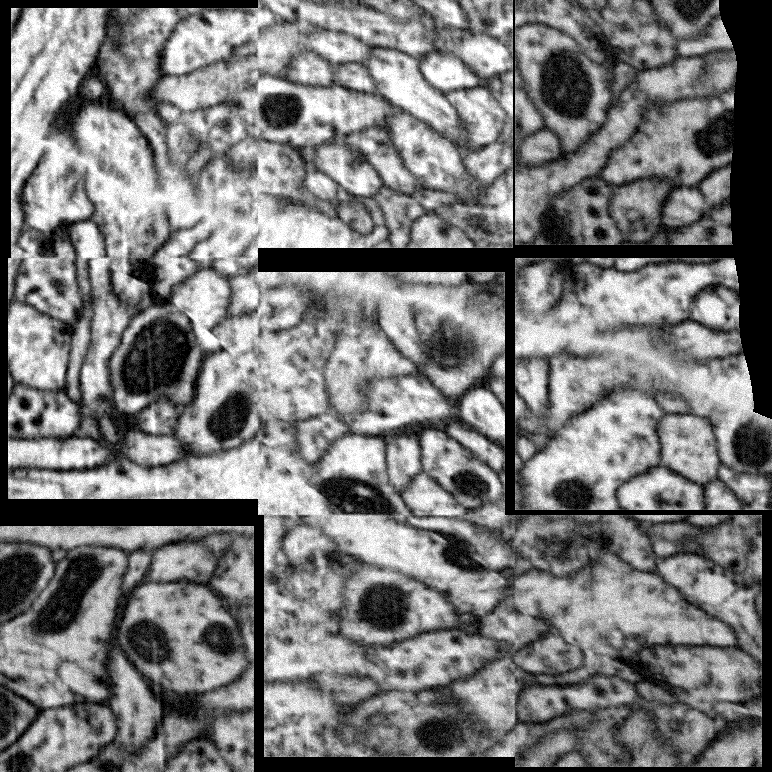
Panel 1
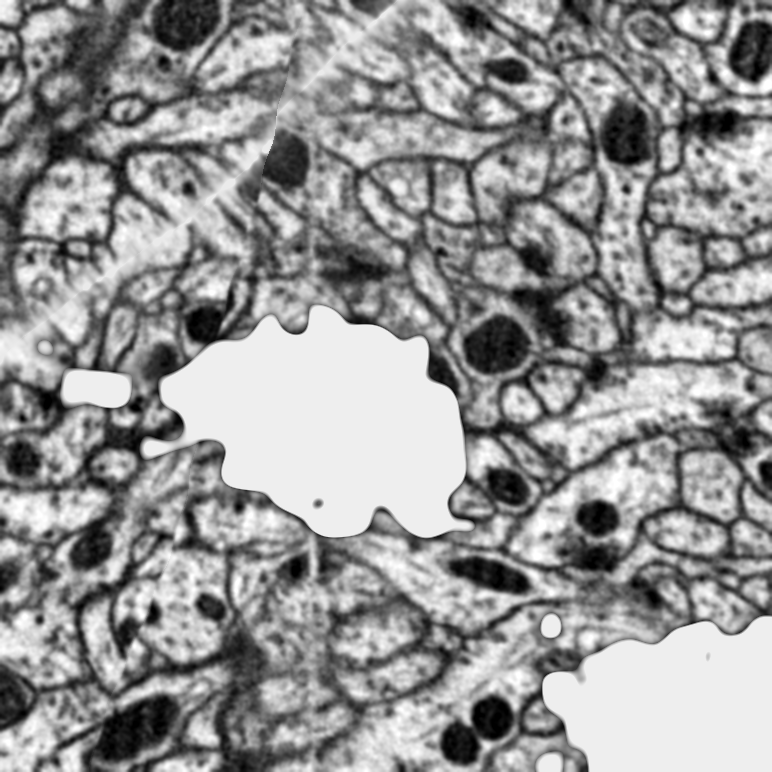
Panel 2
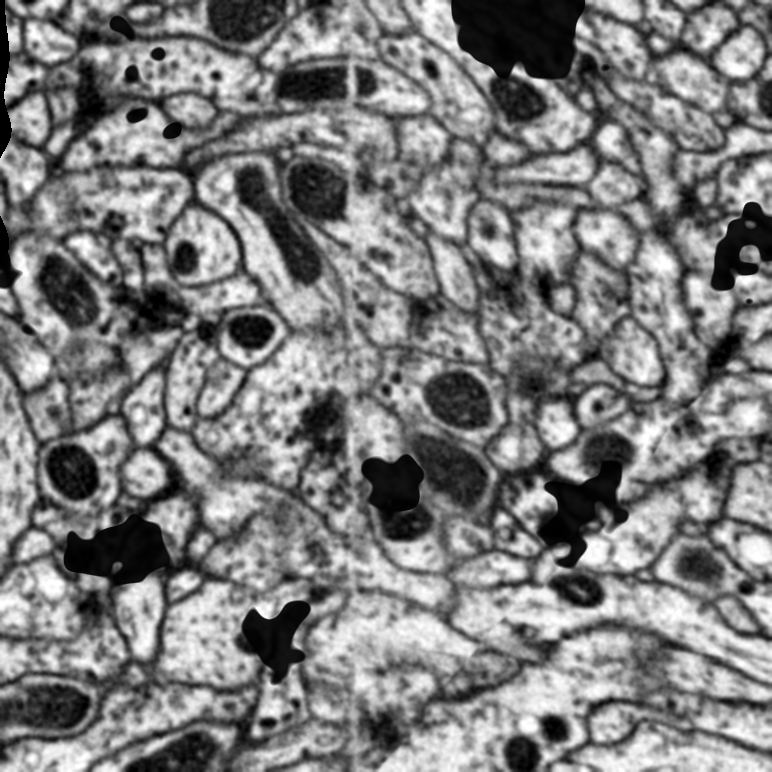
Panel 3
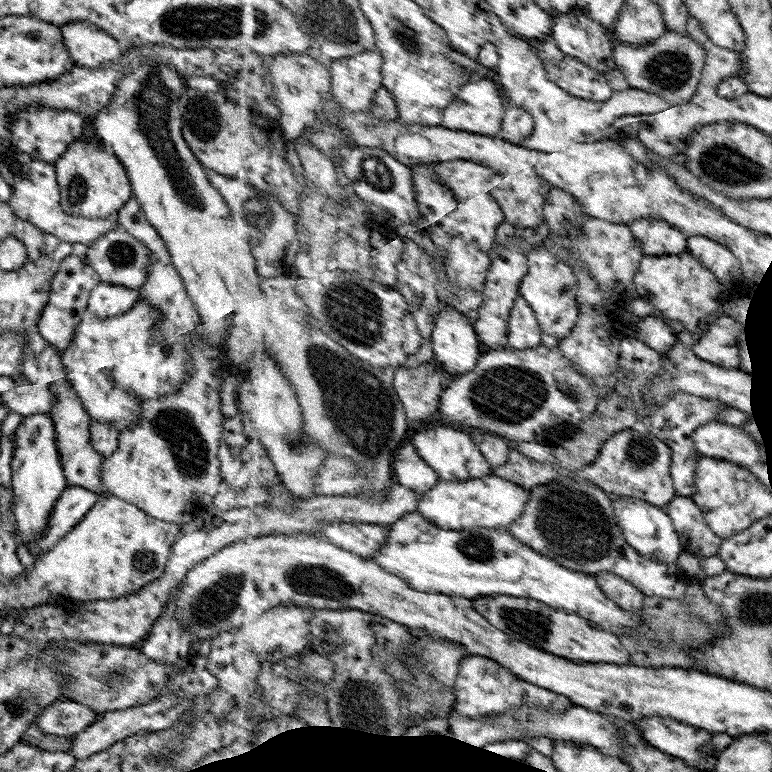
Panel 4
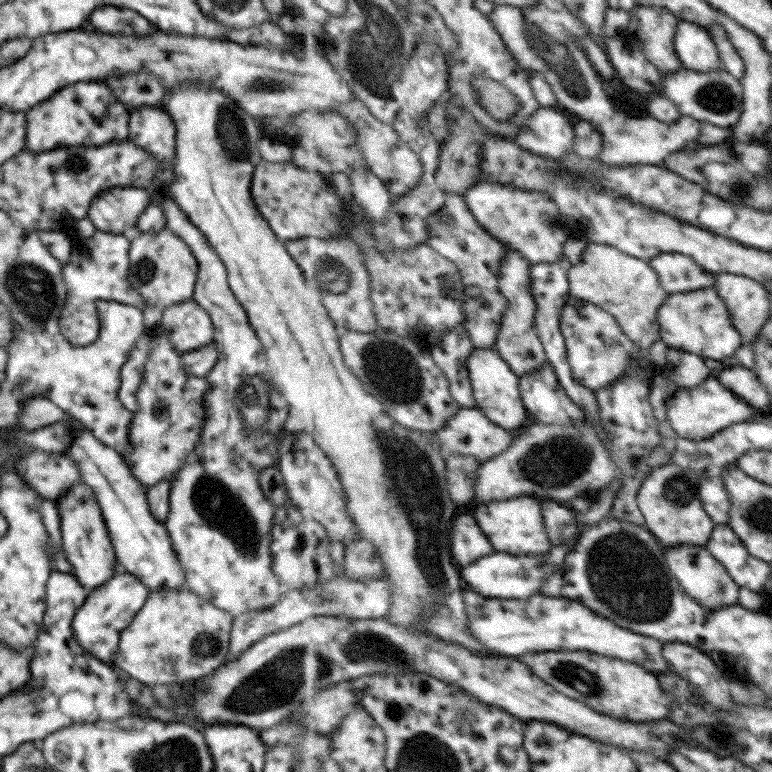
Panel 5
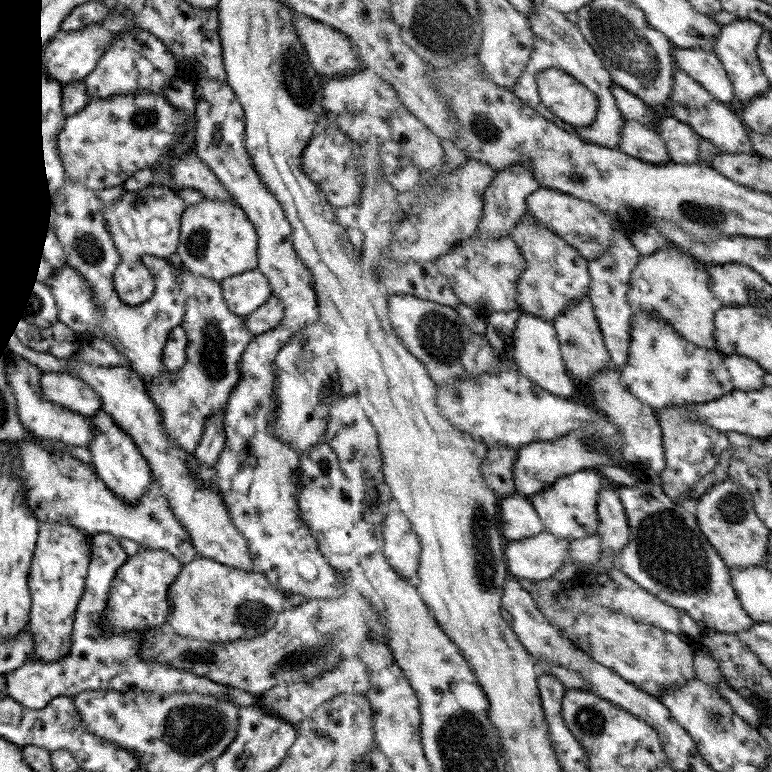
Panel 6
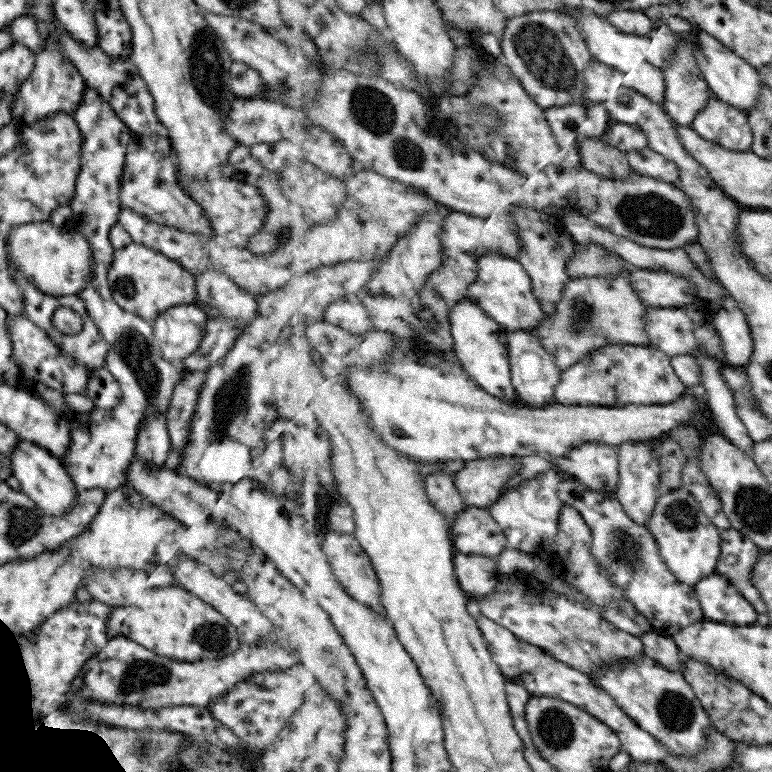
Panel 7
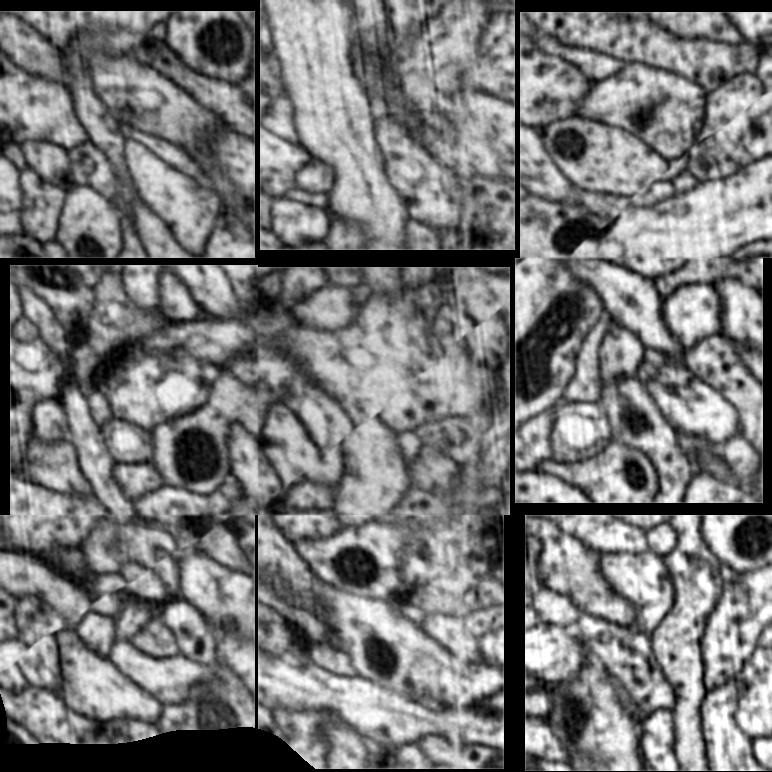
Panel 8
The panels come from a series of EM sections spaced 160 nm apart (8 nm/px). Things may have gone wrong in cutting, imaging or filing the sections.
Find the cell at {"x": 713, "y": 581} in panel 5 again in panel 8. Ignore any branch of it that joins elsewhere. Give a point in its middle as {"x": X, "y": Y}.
{"x": 49, "y": 162}

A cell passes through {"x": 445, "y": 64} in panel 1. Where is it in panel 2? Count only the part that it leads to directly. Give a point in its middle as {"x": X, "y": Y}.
{"x": 490, "y": 109}

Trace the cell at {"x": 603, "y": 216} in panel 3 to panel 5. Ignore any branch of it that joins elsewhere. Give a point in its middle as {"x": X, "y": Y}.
{"x": 531, "y": 222}

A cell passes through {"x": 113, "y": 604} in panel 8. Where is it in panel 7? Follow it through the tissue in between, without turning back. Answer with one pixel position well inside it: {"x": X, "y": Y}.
{"x": 760, "y": 183}

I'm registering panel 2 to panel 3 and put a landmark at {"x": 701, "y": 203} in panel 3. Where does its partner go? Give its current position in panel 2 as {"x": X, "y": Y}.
{"x": 662, "y": 172}

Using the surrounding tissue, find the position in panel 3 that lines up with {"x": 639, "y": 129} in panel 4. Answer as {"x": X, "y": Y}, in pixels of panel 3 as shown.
{"x": 719, "y": 186}

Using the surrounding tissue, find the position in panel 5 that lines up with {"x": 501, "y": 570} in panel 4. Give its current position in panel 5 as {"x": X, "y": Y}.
{"x": 561, "y": 631}

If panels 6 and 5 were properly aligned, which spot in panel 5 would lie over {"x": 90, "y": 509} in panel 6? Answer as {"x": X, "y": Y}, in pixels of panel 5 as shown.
{"x": 43, "y": 552}

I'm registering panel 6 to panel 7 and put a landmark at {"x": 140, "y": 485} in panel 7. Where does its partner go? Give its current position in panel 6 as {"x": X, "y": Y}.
{"x": 203, "y": 450}

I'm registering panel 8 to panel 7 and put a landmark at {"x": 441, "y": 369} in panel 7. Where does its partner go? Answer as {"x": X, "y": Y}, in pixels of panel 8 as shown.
{"x": 323, "y": 410}

